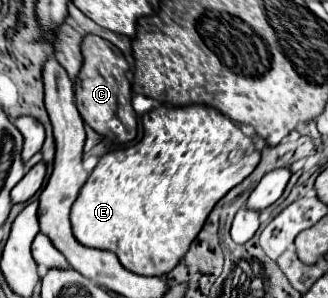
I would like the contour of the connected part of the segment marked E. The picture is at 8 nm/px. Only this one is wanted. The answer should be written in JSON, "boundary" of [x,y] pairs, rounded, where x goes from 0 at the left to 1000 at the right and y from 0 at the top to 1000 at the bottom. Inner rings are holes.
{"boundary":[[[494,349],[433,389],[433,423],[439,456],[421,483],[378,503],[341,503],[305,530],[220,691],[213,738],[220,779],[244,819],[354,846],[372,893],[409,919],[500,926],[573,846],[652,685],[774,577],[793,544],[793,510],[774,497],[768,463],[701,396],[610,349],[543,362]],[[707,503],[732,523],[713,544],[701,544]]]}

